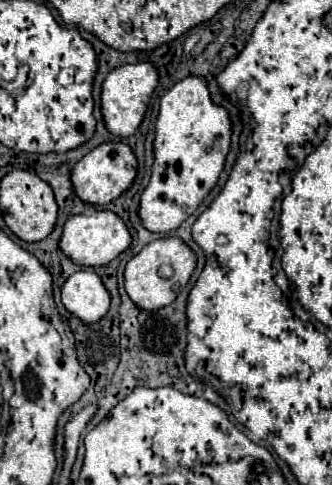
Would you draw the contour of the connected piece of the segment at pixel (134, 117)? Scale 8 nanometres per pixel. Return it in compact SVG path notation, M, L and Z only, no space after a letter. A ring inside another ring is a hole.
M140 62L140 64L126 64L126 66L120 66L120 68L114 68L102 82L102 92L100 92L100 112L102 112L102 118L104 118L104 126L110 134L118 136L118 138L128 138L132 136L142 118L144 118L144 112L148 108L148 102L150 102L150 96L154 92L158 84L158 74L156 74L156 68L148 62Z

